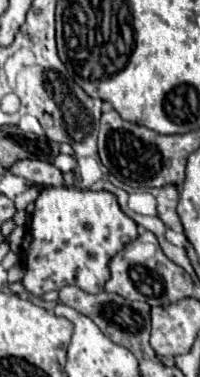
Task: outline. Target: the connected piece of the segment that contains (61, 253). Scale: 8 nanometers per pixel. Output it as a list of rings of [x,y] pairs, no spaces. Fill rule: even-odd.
[[[46,188],[36,198],[32,230],[32,246],[24,256],[26,274],[22,284],[34,296],[50,290],[60,290],[74,284],[86,292],[100,292],[108,276],[110,258],[122,250],[134,236],[138,226],[128,218],[114,194],[76,190],[76,188]]]

